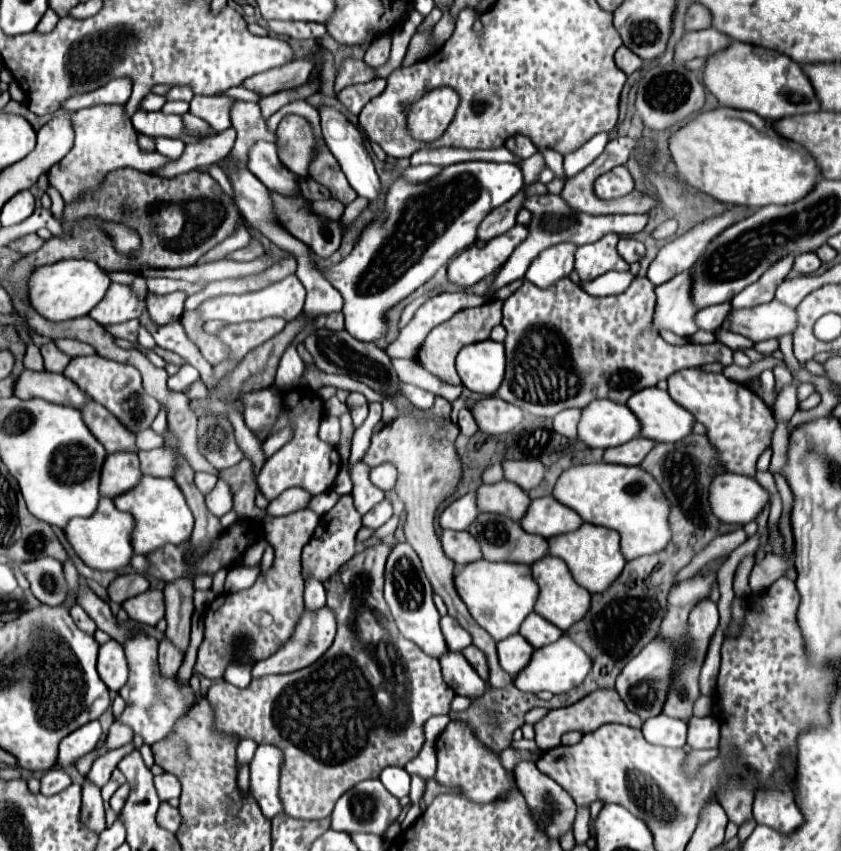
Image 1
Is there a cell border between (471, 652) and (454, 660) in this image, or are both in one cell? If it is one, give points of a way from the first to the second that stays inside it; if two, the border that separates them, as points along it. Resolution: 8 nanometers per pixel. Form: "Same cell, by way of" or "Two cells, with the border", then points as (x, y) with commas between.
Two cells, with the border (462, 652), (464, 657), (467, 657), (468, 663), (476, 670), (476, 673), (487, 682)

